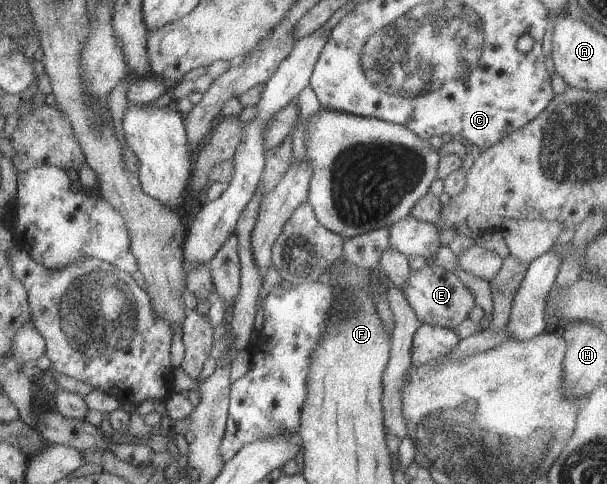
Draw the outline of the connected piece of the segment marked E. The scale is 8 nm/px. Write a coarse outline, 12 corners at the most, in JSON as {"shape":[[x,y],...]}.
{"shape":[[436,264],[401,287],[423,324],[454,328],[475,299]]}

